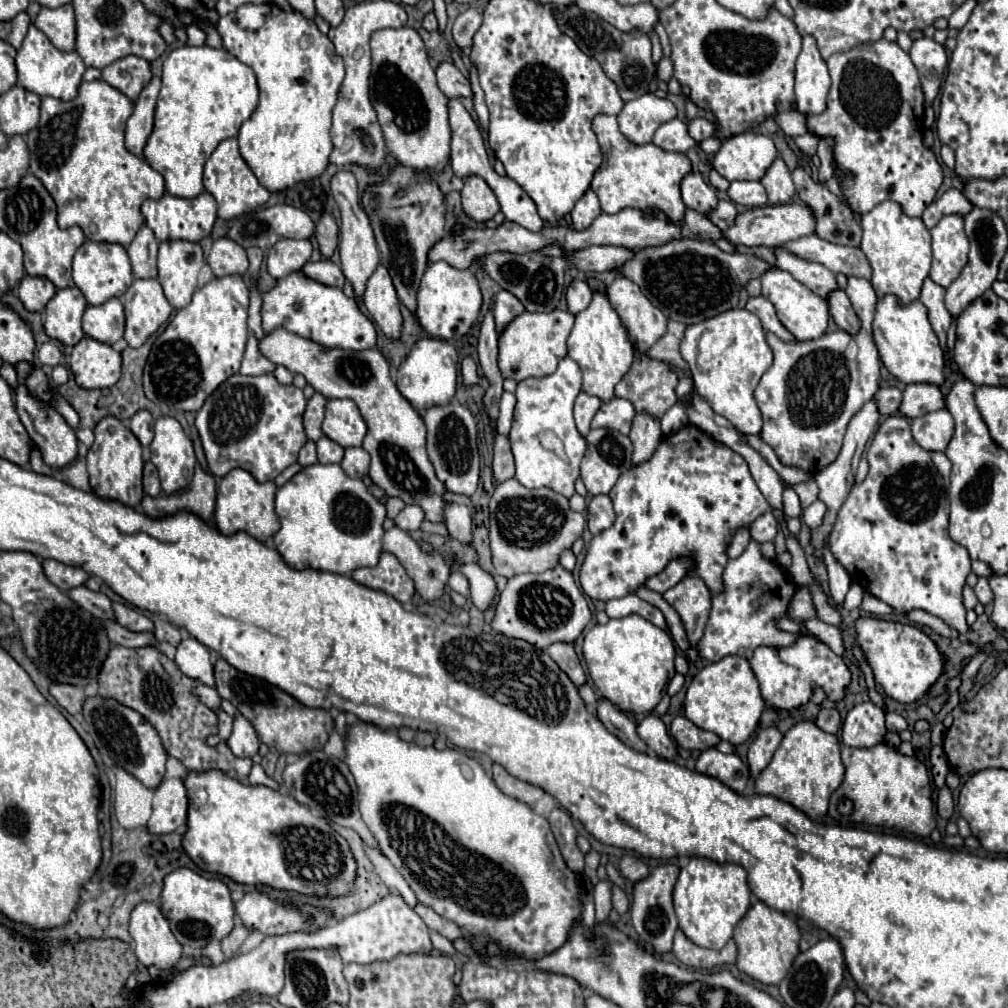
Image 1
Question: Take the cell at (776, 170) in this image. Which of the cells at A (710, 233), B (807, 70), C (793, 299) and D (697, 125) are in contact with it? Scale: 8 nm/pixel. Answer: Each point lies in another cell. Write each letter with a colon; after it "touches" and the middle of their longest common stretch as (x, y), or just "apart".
A: apart
B: apart
C: apart
D: apart

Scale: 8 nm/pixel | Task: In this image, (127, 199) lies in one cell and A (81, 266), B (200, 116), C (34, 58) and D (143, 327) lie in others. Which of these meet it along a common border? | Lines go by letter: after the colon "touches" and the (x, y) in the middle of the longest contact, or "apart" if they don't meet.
A: touches (106, 242)
B: touches (157, 172)
C: touches (60, 98)
D: apart

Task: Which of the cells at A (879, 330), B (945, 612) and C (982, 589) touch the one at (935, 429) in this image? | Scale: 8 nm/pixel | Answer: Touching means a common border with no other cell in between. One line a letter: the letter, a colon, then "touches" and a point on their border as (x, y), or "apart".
A: apart
B: touches (919, 444)
C: apart

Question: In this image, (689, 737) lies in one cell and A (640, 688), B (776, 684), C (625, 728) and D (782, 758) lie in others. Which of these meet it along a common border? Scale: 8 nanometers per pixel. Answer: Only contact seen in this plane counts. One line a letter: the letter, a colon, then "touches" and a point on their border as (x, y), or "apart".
A: apart
B: apart
C: apart
D: apart

